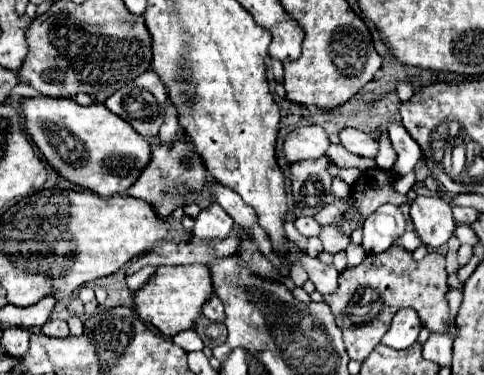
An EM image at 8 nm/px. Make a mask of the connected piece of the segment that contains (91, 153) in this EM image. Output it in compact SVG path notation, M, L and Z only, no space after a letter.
M34 96L34 98L24 98L20 102L20 110L24 114L24 128L30 140L38 146L48 164L64 180L82 186L86 190L92 190L100 196L114 196L126 192L136 182L136 178L150 160L150 142L140 134L136 134L136 130L132 130L132 126L128 126L128 122L124 122L120 116L108 112L104 104L80 106L74 98L70 100L70 98Z

